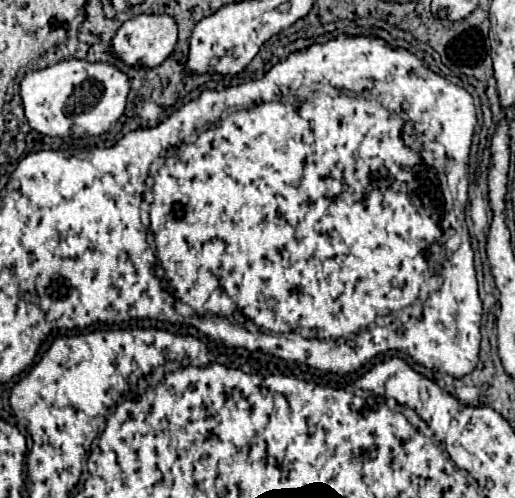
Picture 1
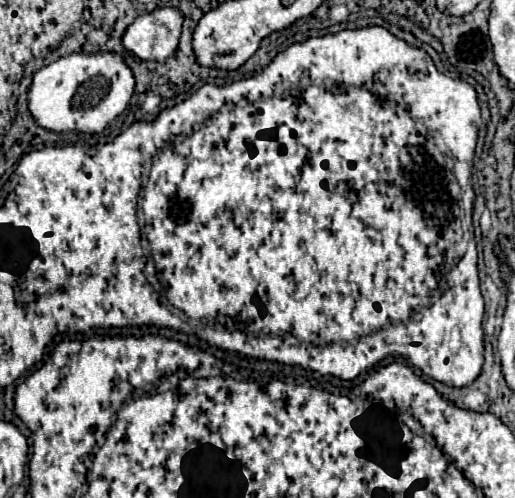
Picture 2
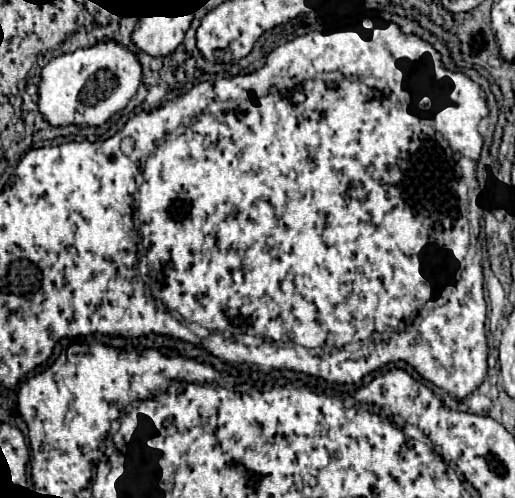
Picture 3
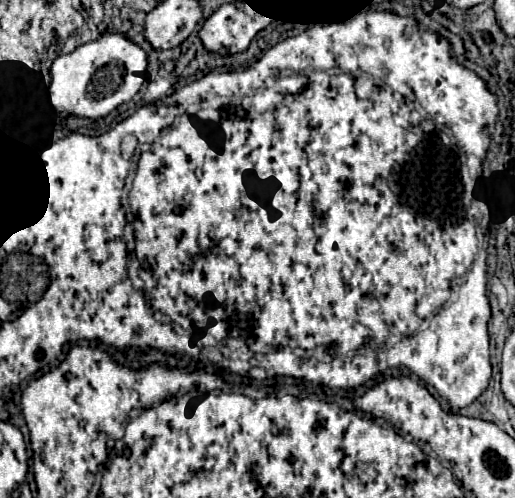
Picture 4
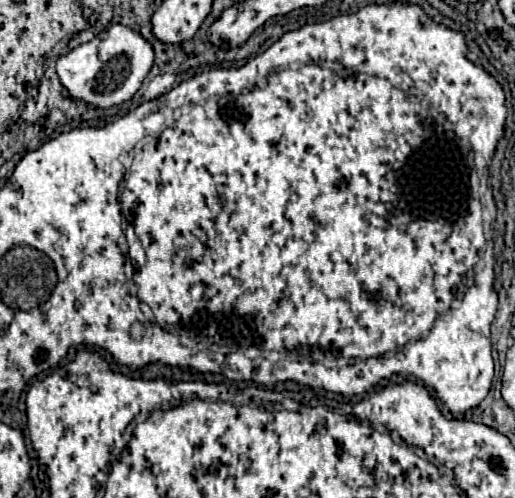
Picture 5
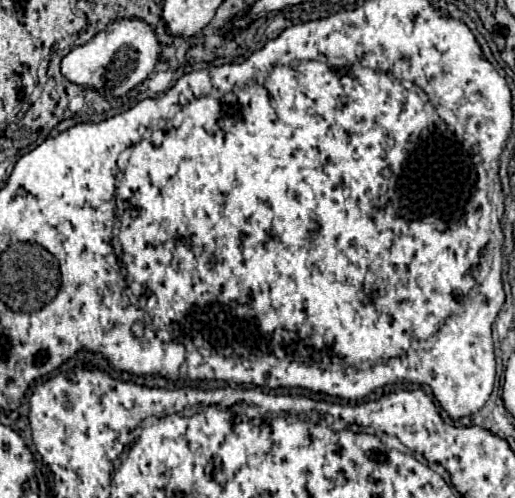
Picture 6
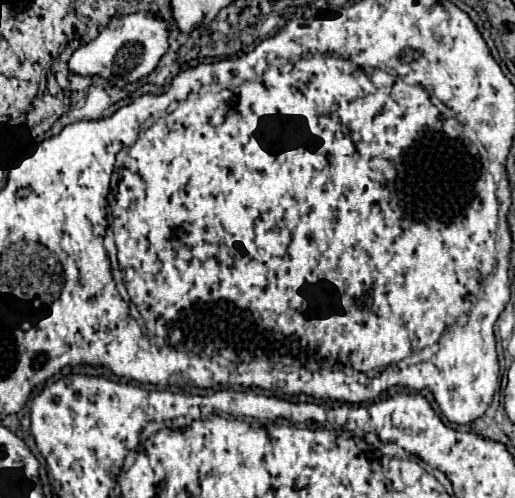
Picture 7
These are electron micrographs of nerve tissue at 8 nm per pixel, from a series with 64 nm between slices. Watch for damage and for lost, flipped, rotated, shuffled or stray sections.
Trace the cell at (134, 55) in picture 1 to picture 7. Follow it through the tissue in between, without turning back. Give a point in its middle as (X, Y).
(195, 6)

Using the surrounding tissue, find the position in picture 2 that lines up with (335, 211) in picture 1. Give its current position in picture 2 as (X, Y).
(335, 211)

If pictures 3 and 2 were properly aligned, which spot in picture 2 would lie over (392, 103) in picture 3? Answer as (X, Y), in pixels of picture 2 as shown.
(392, 103)

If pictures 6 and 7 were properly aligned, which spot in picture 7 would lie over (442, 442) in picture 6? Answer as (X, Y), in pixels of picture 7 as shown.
(442, 442)

